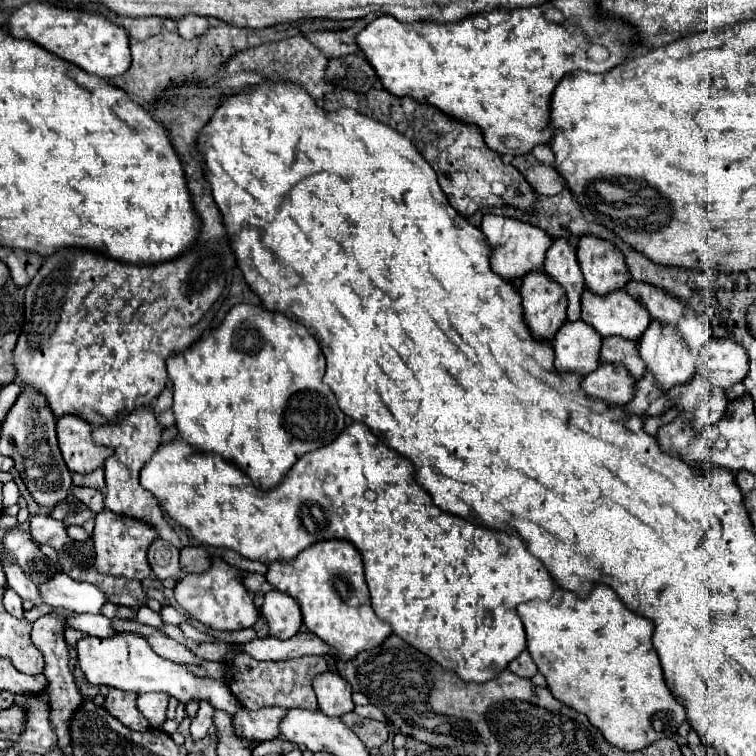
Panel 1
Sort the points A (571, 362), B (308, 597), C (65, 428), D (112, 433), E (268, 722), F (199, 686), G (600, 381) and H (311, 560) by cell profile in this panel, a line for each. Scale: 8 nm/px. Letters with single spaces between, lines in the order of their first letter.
A
B H
C
D
E
F
G

